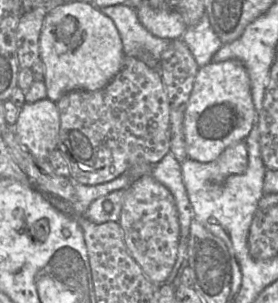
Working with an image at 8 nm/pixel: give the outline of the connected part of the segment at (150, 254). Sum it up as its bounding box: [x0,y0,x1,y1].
[119,175,180,285]

